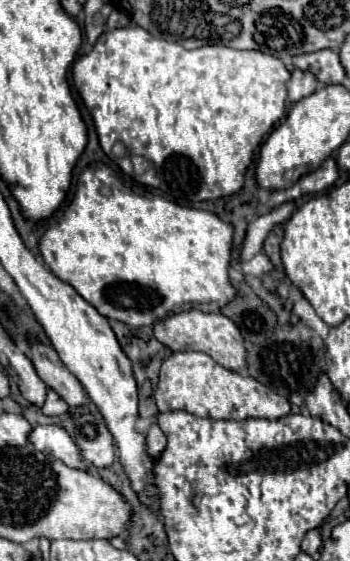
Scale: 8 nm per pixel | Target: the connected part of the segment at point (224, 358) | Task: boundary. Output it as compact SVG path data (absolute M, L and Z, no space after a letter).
M187 310L175 316L169 316L167 320L161 320L153 326L155 338L169 346L173 352L177 350L197 350L209 354L217 364L225 366L227 370L245 374L245 340L235 326L235 322L223 314L205 314L201 310Z

